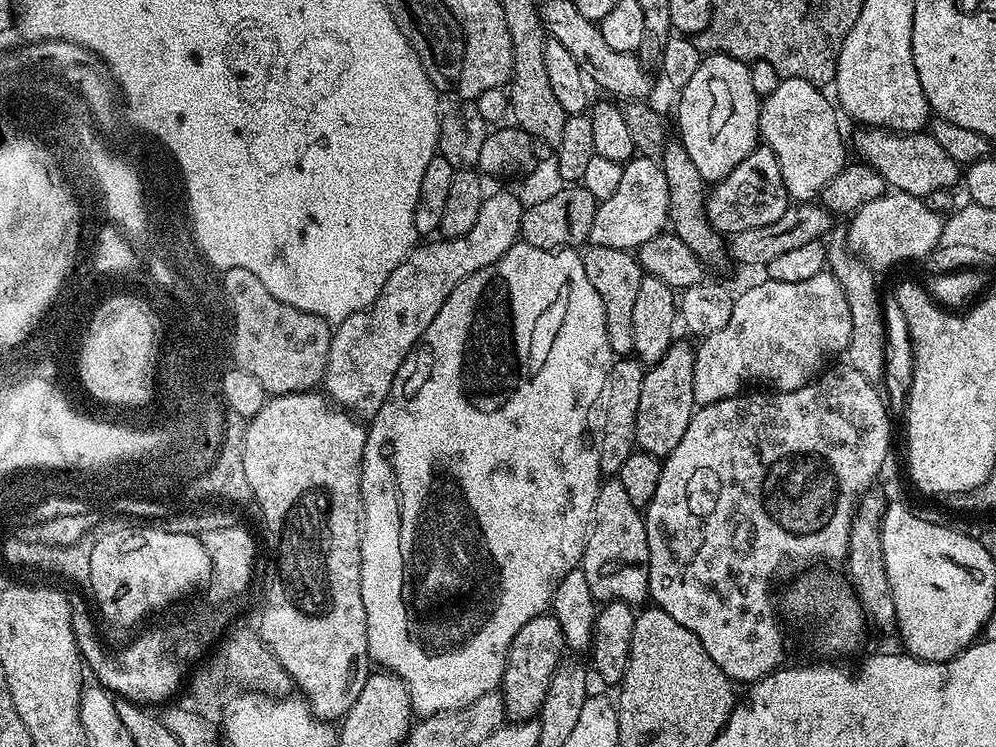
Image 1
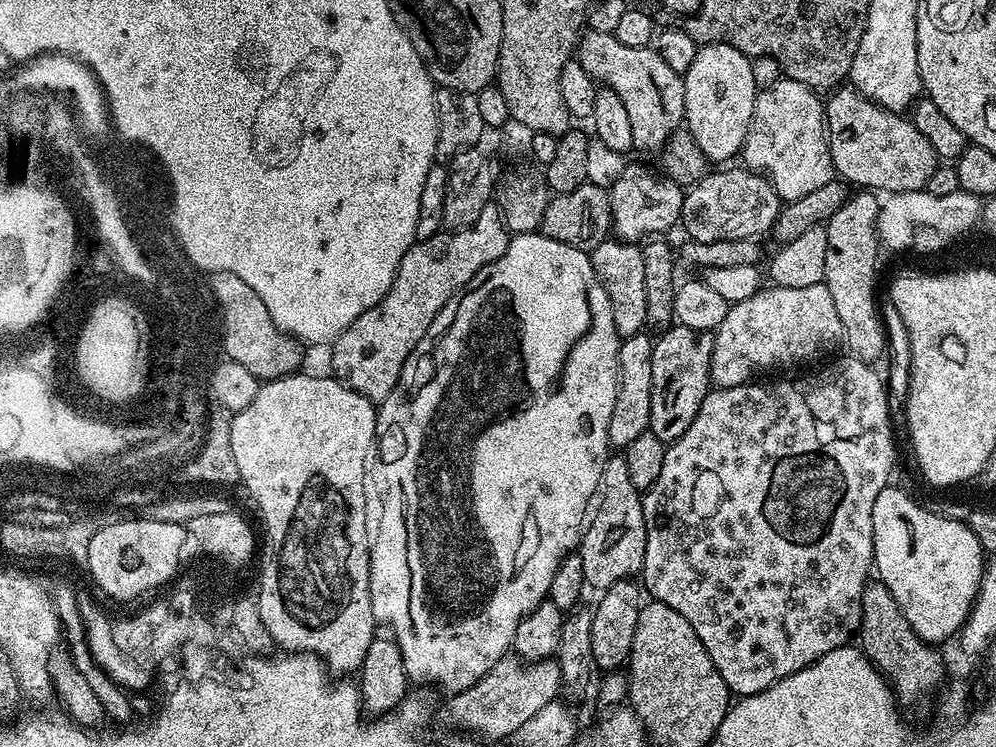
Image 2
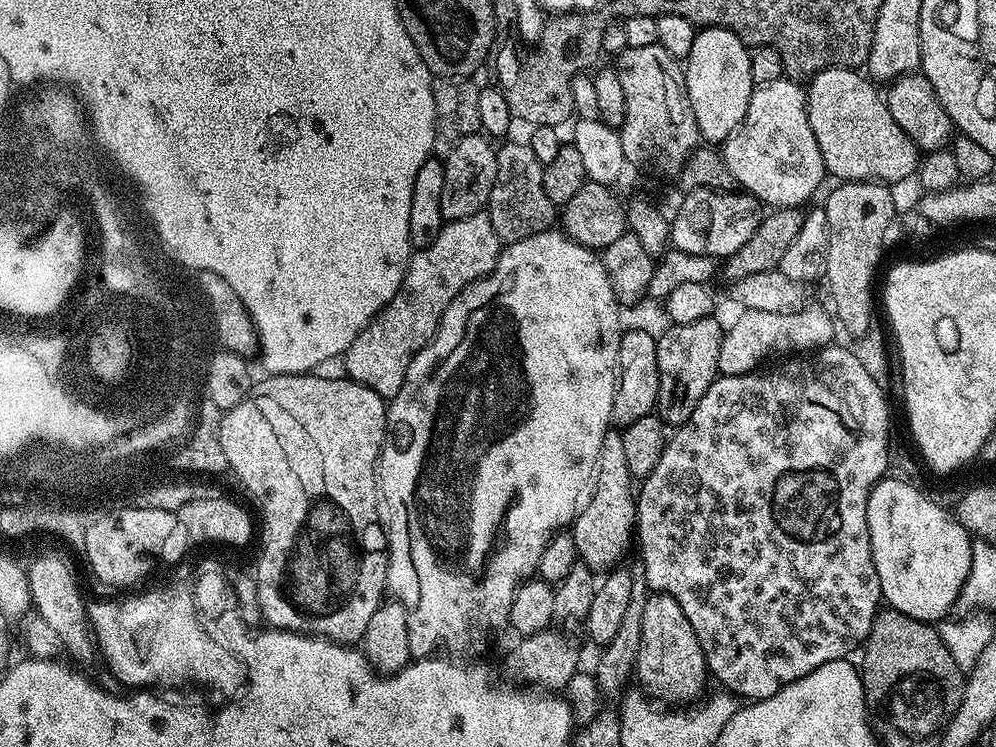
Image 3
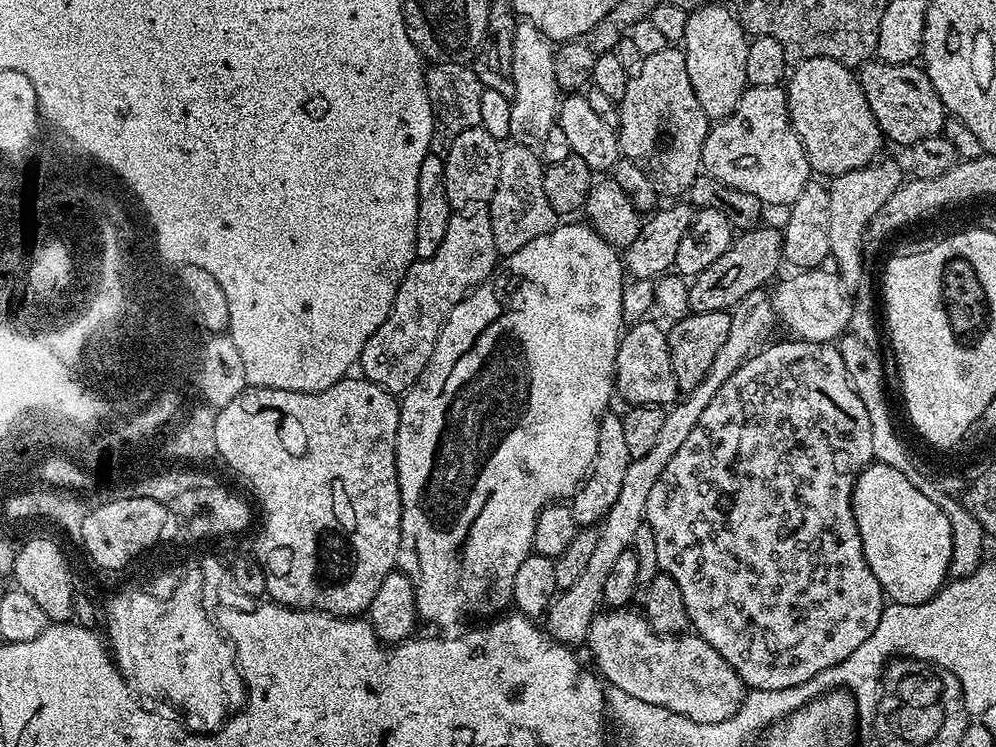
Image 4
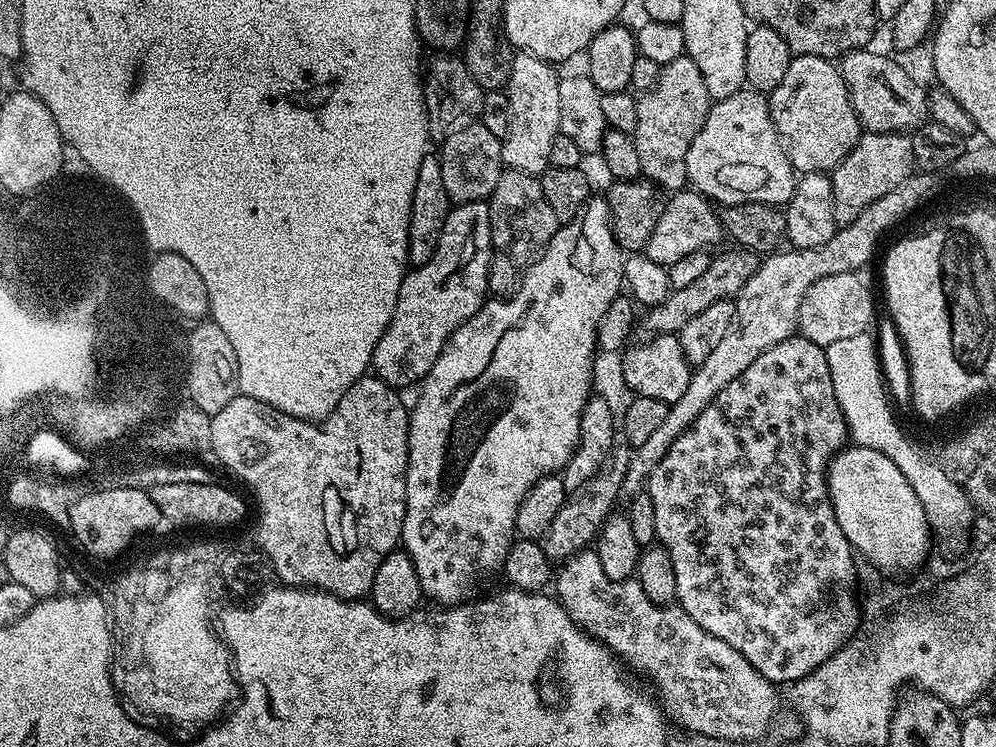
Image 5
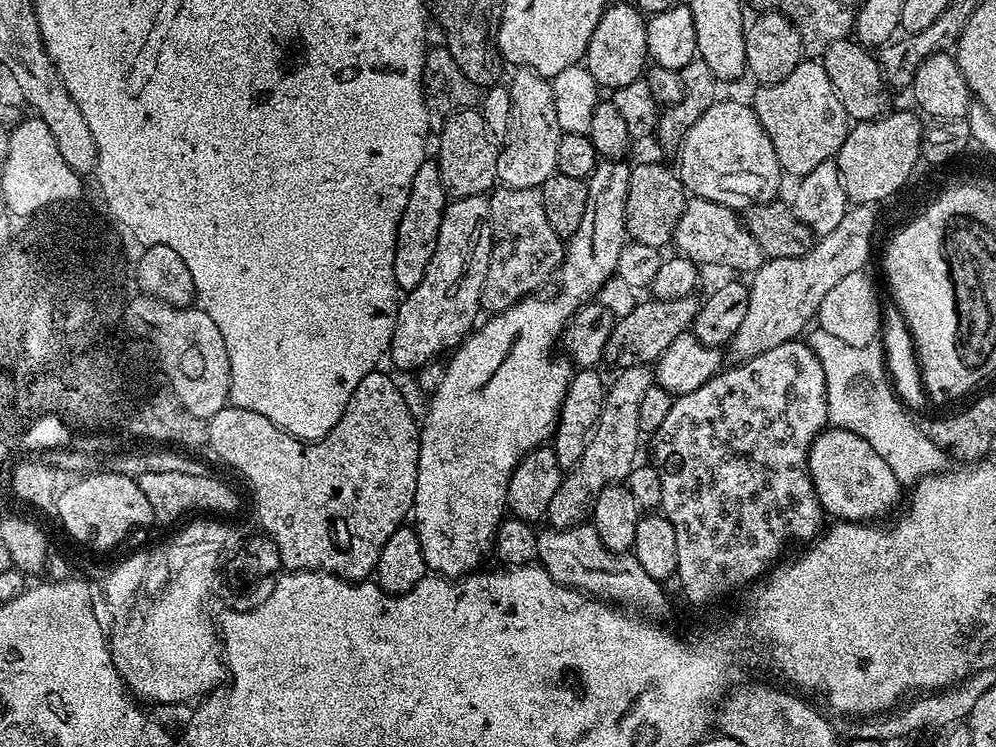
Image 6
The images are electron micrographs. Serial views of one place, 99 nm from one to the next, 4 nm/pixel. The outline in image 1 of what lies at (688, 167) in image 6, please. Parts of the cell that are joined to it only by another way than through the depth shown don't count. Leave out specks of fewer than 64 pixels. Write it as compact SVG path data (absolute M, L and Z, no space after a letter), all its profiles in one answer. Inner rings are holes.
M784 78L774 94L763 97L760 106L760 140L770 150L774 150L778 164L782 166L782 180L786 182L786 190L789 197L796 202L815 201L826 182L830 182L834 174L842 171L846 163L844 136L840 133L841 117L838 115L837 105L831 99L828 101L824 94L821 89L802 78Z

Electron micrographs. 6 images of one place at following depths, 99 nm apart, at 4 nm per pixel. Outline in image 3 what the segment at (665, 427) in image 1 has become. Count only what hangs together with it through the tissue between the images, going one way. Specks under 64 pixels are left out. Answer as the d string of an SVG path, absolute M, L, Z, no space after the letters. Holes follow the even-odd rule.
M715 315L706 318L698 318L698 322L686 322L685 324L669 323L664 333L656 336L656 349L658 350L658 398L656 399L655 411L661 420L668 426L685 424L694 414L694 406L706 394L713 380L718 375L718 354L722 350L724 341L725 325L716 321Z

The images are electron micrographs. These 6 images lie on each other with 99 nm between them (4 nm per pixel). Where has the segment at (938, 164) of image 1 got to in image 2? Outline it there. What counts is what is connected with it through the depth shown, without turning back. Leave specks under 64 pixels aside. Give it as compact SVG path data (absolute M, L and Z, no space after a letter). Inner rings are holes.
M851 86L837 87L835 91L833 91L829 96L832 97L830 97L829 100L826 100L826 103L824 104L824 122L828 126L828 145L830 146L832 167L834 169L835 175L839 177L839 179L852 186L857 184L855 187L860 190L877 190L876 188L881 188L881 190L884 191L884 194L891 194L893 192L919 192L921 190L927 189L930 174L934 174L934 170L938 166L938 157L934 150L934 146L932 146L930 142L928 142L926 138L924 138L922 134L919 133L912 120L909 119L907 115L901 114L899 112L891 112L882 106L878 106L874 102L870 102L863 94L856 91L856 89Z

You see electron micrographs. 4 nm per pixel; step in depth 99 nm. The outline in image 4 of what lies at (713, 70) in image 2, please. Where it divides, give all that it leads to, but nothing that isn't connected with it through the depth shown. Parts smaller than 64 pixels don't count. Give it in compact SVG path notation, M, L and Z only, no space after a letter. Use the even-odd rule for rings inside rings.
M704 2L688 13L686 34L682 41L686 74L690 74L690 86L694 86L694 94L698 94L698 102L709 121L725 120L738 106L745 88L749 87L746 78L748 41L737 13L735 16L720 4Z

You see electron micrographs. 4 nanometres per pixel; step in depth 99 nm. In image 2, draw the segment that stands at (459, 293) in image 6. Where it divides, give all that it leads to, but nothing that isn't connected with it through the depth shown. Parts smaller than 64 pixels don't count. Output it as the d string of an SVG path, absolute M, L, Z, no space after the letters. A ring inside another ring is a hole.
M492 202L485 206L470 227L453 231L451 235L449 240L444 234L437 234L412 244L398 266L390 290L380 303L354 318L354 322L331 341L331 371L336 379L368 400L379 402L388 397L409 354L414 346L418 346L426 330L432 328L442 306L446 306L451 296L467 288L481 270L502 258L510 239L502 214Z

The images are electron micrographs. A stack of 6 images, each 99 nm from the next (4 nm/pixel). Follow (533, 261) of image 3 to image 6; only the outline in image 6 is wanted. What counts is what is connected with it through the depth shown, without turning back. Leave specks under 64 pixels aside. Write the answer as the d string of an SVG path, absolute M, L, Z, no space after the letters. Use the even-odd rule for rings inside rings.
M601 159L597 163L587 179L586 214L582 214L582 226L578 226L575 234L566 240L564 262L558 273L560 293L553 300L543 300L543 295L533 294L505 312L489 315L484 325L481 323L456 345L447 357L448 365L443 365L440 380L431 389L432 401L419 425L418 478L411 515L414 520L416 516L414 527L418 542L433 573L445 578L463 578L483 565L480 563L493 551L496 531L506 516L512 472L524 453L547 445L555 433L574 368L567 359L555 360L552 351L561 343L568 319L589 303L595 297L592 295L608 279L616 276L618 254L622 254L628 240L626 190L630 186L631 173L631 167L624 160Z

